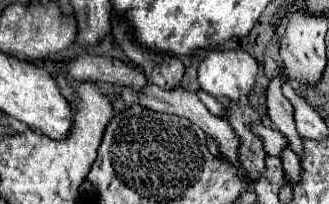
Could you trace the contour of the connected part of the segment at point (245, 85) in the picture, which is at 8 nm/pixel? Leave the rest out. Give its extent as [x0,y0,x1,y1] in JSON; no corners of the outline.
[198,51,258,101]

